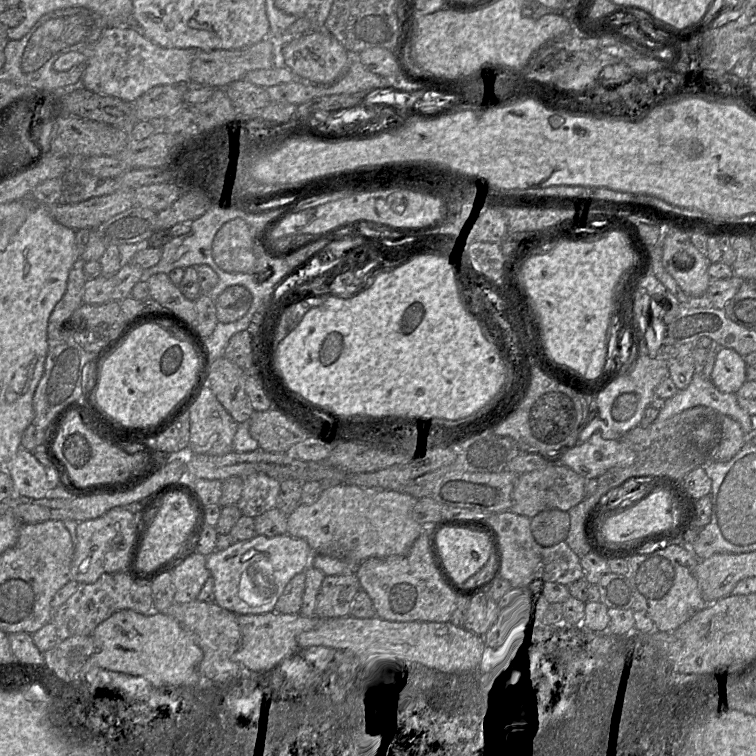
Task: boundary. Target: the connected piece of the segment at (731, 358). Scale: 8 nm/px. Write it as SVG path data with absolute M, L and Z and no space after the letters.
M720 348L711 373L711 381L722 392L735 393L746 381L744 357L730 348Z

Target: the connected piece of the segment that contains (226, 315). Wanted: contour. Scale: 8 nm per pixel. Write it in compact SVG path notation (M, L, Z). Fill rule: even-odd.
M240 285L227 287L216 299L216 316L218 322L229 324L243 318L252 304L252 295Z

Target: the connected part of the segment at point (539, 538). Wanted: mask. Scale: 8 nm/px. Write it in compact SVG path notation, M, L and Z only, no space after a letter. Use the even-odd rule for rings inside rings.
M559 509L541 511L530 519L532 536L543 547L566 541L569 528L569 513Z

